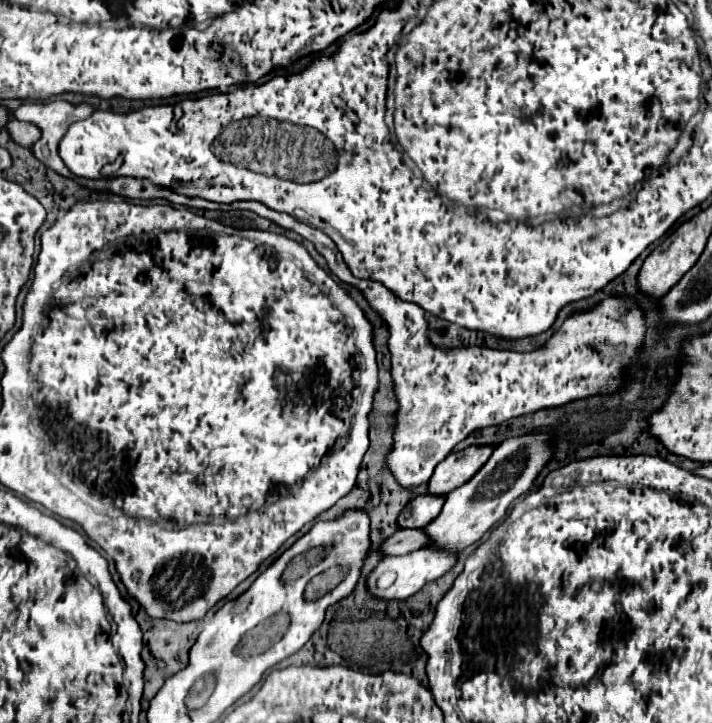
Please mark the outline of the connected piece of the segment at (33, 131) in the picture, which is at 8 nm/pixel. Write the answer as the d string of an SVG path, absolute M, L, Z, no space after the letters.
M12 118L6 128L8 128L12 140L18 142L20 146L30 148L36 140L40 140L40 128L36 128L36 124L26 124L26 122L20 122L20 120Z

